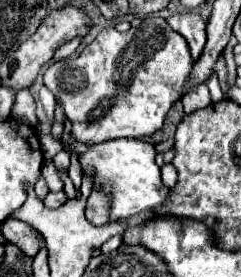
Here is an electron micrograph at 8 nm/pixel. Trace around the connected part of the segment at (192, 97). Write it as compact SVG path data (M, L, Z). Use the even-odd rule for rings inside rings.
M201 86L201 90L193 90L193 94L185 94L185 98L181 100L185 114L193 114L201 108L209 108L211 106L211 96L207 86Z

